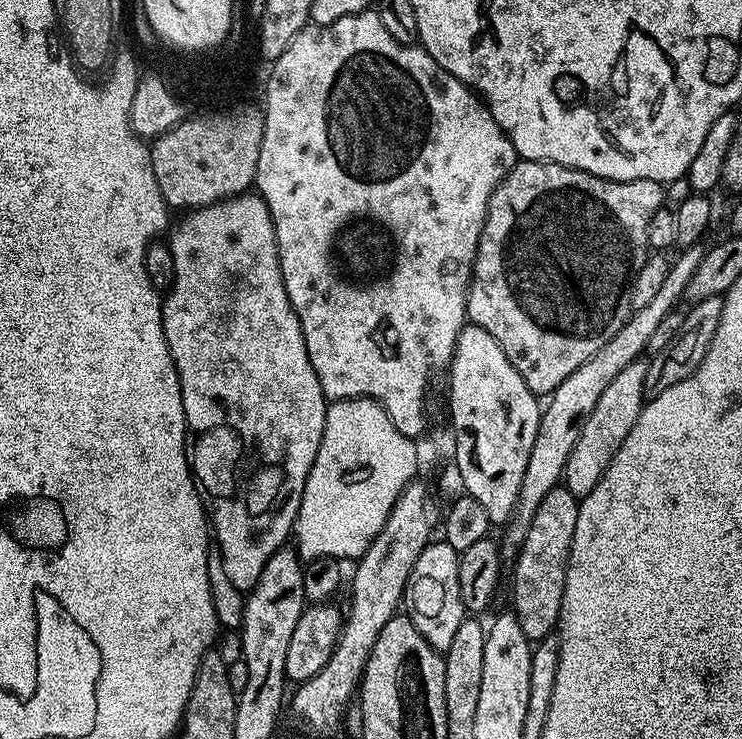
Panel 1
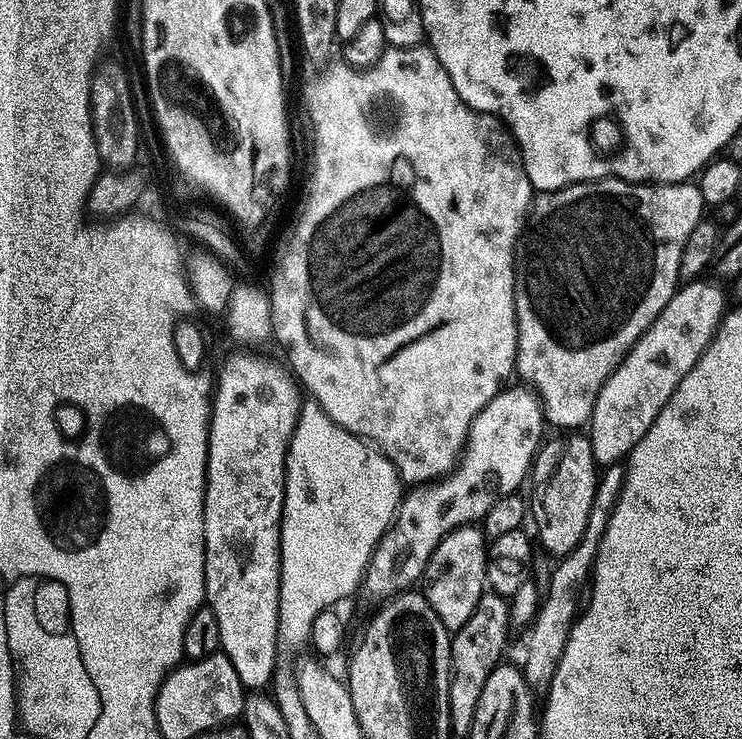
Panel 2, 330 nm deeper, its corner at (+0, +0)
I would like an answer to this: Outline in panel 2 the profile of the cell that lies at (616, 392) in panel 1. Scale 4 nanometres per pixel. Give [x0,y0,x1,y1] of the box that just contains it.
[590,279,726,465]

